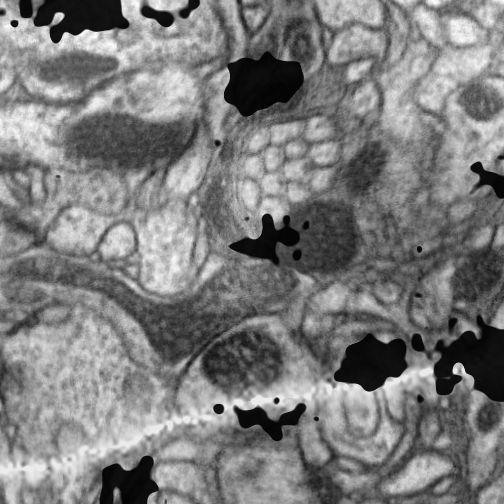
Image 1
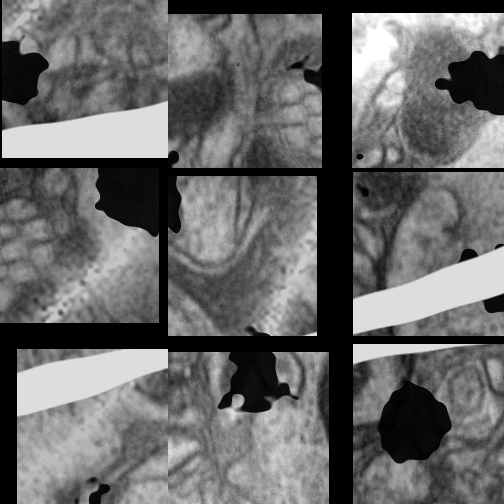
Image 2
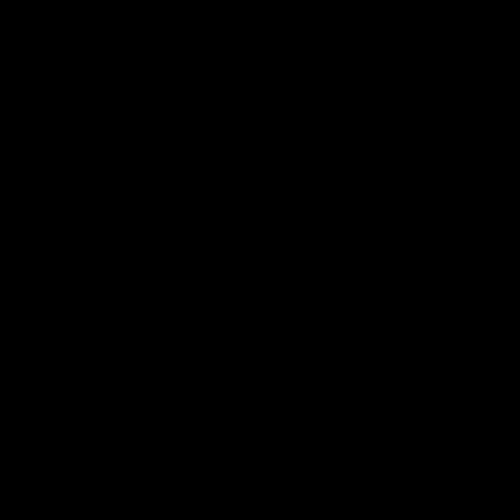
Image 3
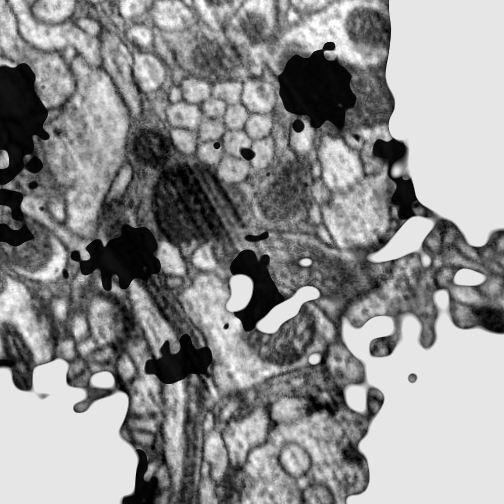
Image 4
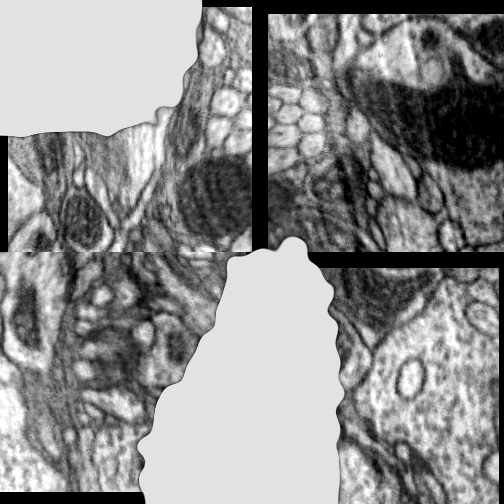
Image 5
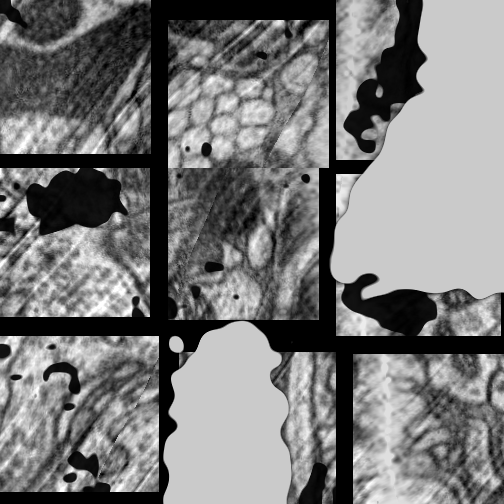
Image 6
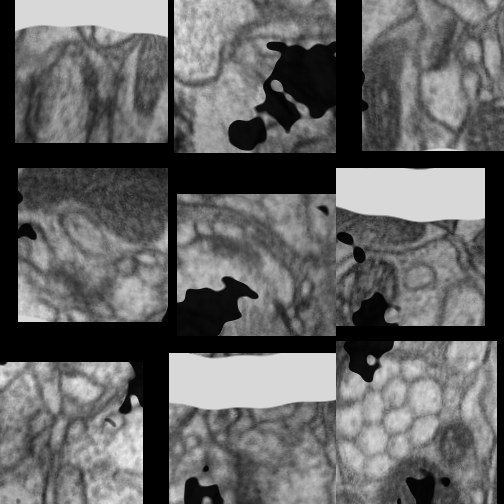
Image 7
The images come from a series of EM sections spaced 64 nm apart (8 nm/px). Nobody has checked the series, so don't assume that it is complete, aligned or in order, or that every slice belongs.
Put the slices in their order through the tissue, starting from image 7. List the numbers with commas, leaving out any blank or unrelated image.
7, 6, 4, 5, 2, 1

